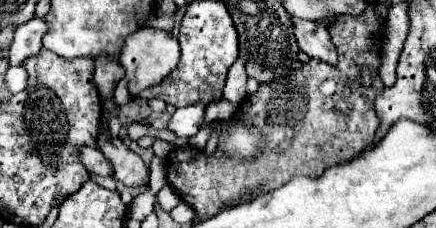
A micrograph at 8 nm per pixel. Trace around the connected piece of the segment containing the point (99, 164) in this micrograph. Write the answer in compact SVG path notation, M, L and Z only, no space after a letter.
M93 147L81 149L81 161L89 173L95 173L99 177L113 177L115 175L115 171L111 169L111 163L107 161L107 157L103 157L103 153L99 149L93 149Z

